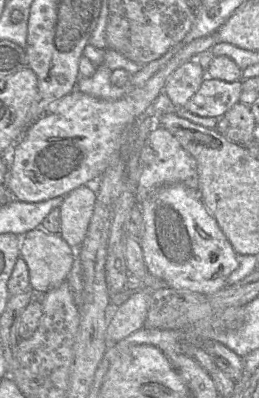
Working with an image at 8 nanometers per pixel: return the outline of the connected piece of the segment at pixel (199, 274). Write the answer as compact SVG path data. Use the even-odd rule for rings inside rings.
M181 183L163 185L153 190L141 203L143 232L139 244L150 274L167 283L169 287L187 289L211 295L227 286L227 279L238 267L238 254L207 210L199 192Z

